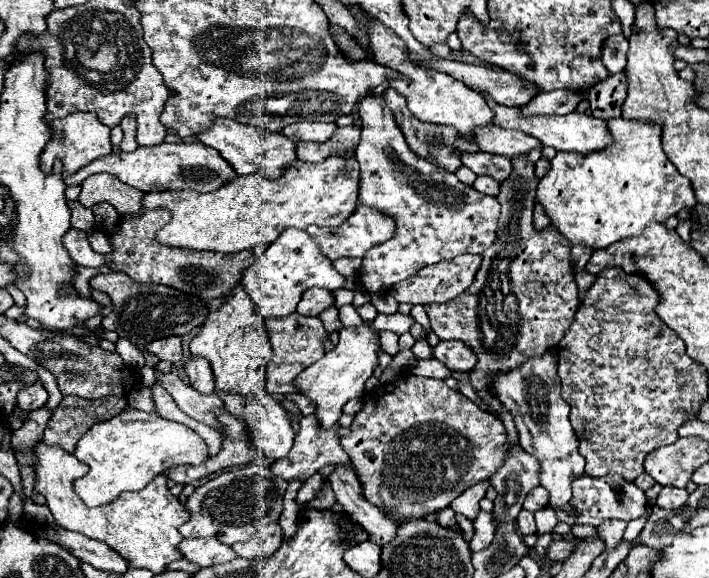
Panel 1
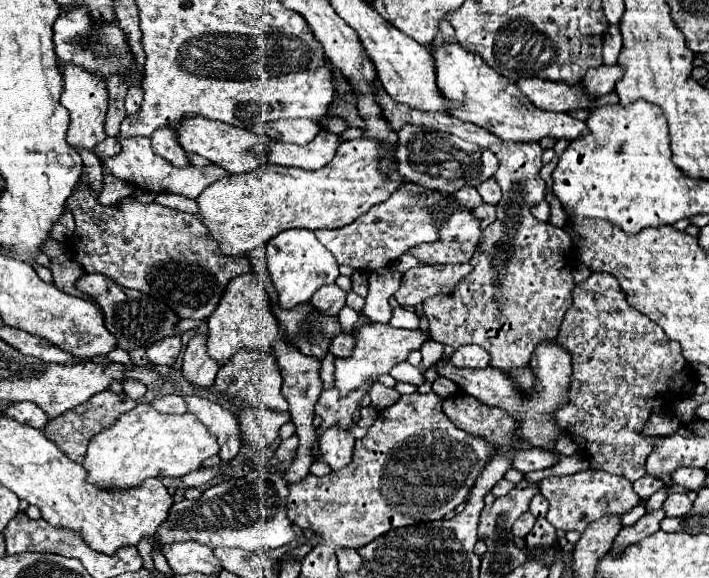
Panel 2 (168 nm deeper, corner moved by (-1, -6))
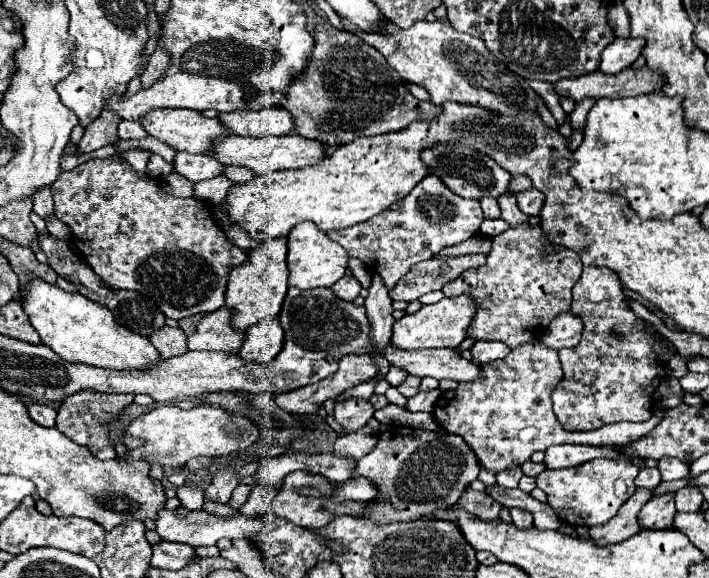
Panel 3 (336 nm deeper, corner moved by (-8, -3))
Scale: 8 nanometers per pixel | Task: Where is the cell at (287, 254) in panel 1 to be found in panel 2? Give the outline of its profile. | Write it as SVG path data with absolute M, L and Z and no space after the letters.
M291 228L277 234L267 244L267 270L277 290L277 306L283 310L293 310L297 304L309 302L311 296L325 284L333 284L339 276L339 264L335 256L315 238L311 230Z

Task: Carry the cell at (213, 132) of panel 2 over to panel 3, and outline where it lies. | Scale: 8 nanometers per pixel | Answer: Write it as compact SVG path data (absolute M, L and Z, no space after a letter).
M160 109L160 111L148 111L140 119L142 127L146 129L148 135L156 137L158 141L170 145L176 151L188 151L188 153L208 153L212 147L212 141L216 137L230 135L224 131L218 119L208 119L202 113L196 113L192 109Z

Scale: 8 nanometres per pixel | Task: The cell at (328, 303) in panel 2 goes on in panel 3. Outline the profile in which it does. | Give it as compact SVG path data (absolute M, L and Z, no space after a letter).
M344 275L342 279L338 279L334 285L332 285L332 291L344 299L344 301L354 301L360 291L362 291L362 285L358 283L358 279L354 275Z

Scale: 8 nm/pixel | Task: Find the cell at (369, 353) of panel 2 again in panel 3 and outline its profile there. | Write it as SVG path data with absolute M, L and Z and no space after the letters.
M460 295L454 299L444 297L434 305L422 305L422 309L414 315L404 315L394 323L392 345L400 349L432 349L432 347L448 347L458 349L458 345L468 335L468 325L476 315L476 301L470 295Z

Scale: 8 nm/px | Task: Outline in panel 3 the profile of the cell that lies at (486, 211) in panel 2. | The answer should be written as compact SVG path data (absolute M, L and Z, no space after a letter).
M486 219L480 227L480 233L486 235L486 237L496 237L506 229L508 229L508 223L504 223L502 219Z

